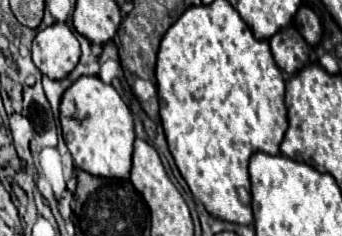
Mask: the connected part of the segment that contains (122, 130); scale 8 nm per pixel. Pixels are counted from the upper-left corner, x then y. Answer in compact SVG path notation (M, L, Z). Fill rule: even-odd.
M98 76L78 78L60 102L60 124L74 164L100 178L128 178L134 150L134 120L120 94Z

